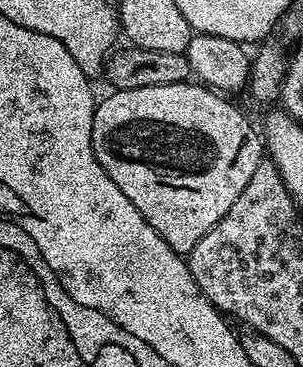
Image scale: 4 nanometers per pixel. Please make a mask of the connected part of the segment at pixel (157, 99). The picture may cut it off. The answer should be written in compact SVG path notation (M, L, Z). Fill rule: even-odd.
M198 82L149 85L128 91L112 90L108 99L100 98L93 113L91 144L93 153L109 173L113 185L133 201L133 209L145 217L153 229L178 255L190 255L193 245L229 213L241 189L249 185L253 169L265 159L265 143L255 127L230 103L230 98Z

